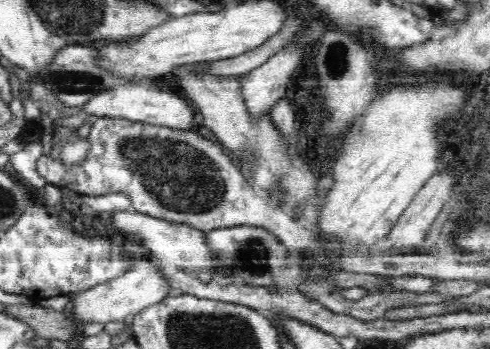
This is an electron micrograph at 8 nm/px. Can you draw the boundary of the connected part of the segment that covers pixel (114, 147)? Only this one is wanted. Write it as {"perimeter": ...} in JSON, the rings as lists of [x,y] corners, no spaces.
{"perimeter":[[[99,117],[91,125],[90,132],[86,136],[85,141],[87,141],[88,150],[84,152],[84,158],[80,160],[79,163],[67,163],[67,160],[63,159],[61,155],[60,158],[53,158],[49,154],[43,154],[37,160],[37,175],[40,175],[42,178],[45,178],[45,181],[56,187],[68,188],[75,193],[89,194],[93,196],[107,195],[107,194],[125,194],[129,201],[132,203],[132,208],[137,212],[143,212],[144,214],[165,220],[166,222],[177,222],[180,224],[187,224],[188,226],[194,227],[199,231],[207,231],[210,229],[219,229],[222,227],[233,227],[234,225],[244,225],[247,227],[255,227],[264,229],[267,232],[270,232],[271,236],[274,236],[279,242],[284,242],[285,244],[290,244],[294,246],[299,251],[300,247],[308,246],[308,242],[311,241],[313,236],[313,230],[311,227],[303,228],[301,224],[294,222],[292,216],[287,211],[287,209],[277,207],[271,207],[268,204],[268,200],[259,192],[254,186],[250,186],[246,179],[241,173],[240,167],[233,155],[229,152],[218,141],[213,142],[199,134],[195,129],[177,127],[177,126],[161,126],[159,123],[155,122],[139,122],[138,120],[131,120],[130,118],[115,118],[115,117]]]}

